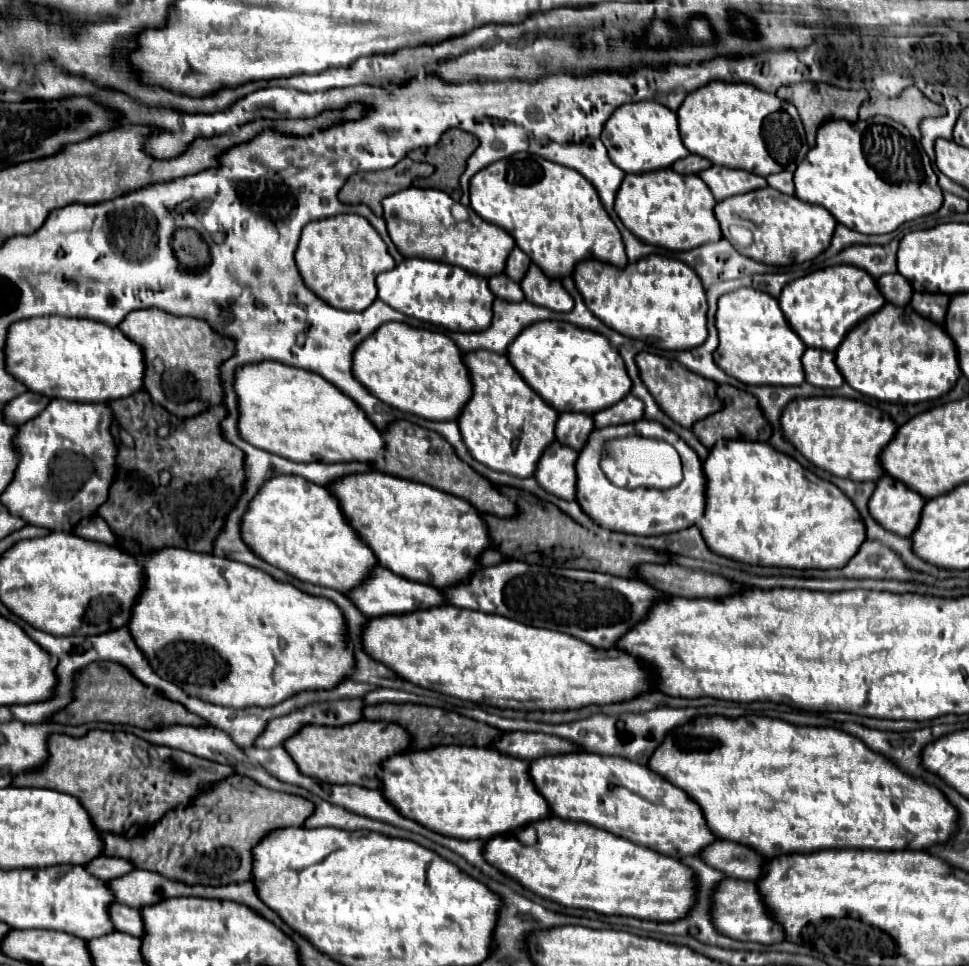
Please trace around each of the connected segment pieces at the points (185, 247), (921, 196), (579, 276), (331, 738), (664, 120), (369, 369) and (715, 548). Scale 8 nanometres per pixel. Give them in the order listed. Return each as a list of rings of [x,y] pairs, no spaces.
[[[190,228],[176,230],[172,246],[184,266],[204,266],[208,262],[208,244]]]
[[[874,116],[870,120],[856,122],[824,122],[818,128],[816,146],[806,154],[804,162],[794,172],[794,186],[800,200],[824,206],[836,222],[862,234],[888,234],[908,220],[936,212],[944,200],[924,148],[912,138],[906,126],[888,116]]]
[[[650,254],[648,258],[618,268],[590,258],[576,266],[574,282],[588,310],[624,336],[646,340],[664,350],[690,350],[708,338],[704,286],[698,274],[680,260]]]
[[[356,722],[340,728],[328,726],[304,726],[302,732],[284,742],[294,762],[312,778],[320,778],[332,784],[356,784],[362,788],[382,788],[380,766],[394,754],[406,752],[412,744],[412,736],[392,722]]]
[[[656,100],[622,104],[620,108],[616,108],[614,114],[604,124],[602,142],[612,162],[628,174],[642,174],[668,168],[672,166],[672,162],[686,158],[690,154],[678,134],[676,112],[672,112],[670,108]]]
[[[388,322],[380,326],[380,330],[372,334],[372,338],[366,338],[356,348],[354,370],[358,382],[372,390],[376,398],[402,412],[410,412],[426,420],[456,420],[472,396],[470,372],[464,364],[464,354],[454,344],[454,340],[450,340],[446,334],[432,332],[426,328],[414,328],[404,322]]]
[[[726,440],[716,444],[710,450],[710,456],[704,460],[704,474],[708,478],[708,502],[706,502],[706,514],[702,516],[702,520],[698,522],[702,536],[706,540],[706,544],[710,546],[712,552],[722,554],[726,558],[734,558],[746,564],[764,564],[764,566],[792,566],[792,568],[842,568],[846,566],[846,562],[860,550],[862,542],[866,540],[866,526],[864,520],[860,516],[860,512],[856,510],[854,502],[832,482],[828,480],[820,480],[816,474],[812,474],[810,470],[806,470],[800,462],[796,462],[794,458],[774,450],[770,444],[762,444],[762,442],[746,442],[746,440]]]

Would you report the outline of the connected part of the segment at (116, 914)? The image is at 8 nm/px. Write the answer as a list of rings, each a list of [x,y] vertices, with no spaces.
[[[116,904],[112,906],[112,920],[116,922],[116,928],[120,932],[128,932],[138,938],[144,936],[144,920],[140,910],[124,906],[124,904]]]

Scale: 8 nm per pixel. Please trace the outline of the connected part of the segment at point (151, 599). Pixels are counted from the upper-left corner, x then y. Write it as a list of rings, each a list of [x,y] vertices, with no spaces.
[[[160,550],[160,554],[138,556],[138,562],[140,562],[140,566],[144,566],[146,584],[132,610],[128,628],[130,628],[132,636],[136,638],[136,644],[140,646],[140,650],[146,652],[146,658],[150,660],[156,674],[160,674],[164,680],[176,682],[176,686],[180,686],[188,694],[198,696],[204,702],[220,704],[220,706],[228,706],[228,708],[276,706],[276,704],[284,702],[286,698],[306,692],[306,690],[332,690],[352,674],[352,670],[356,666],[356,656],[350,646],[346,618],[332,600],[322,598],[322,596],[310,596],[288,582],[278,582],[264,570],[258,570],[258,568],[252,568],[248,564],[240,564],[234,560],[218,558],[212,554],[196,554],[196,552],[188,552],[188,550]]]

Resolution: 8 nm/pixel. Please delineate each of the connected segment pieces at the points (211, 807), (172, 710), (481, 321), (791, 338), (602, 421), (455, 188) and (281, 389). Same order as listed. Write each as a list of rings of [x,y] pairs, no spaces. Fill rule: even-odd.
[[[236,774],[236,776],[230,776],[230,778],[218,782],[208,792],[194,798],[194,804],[190,804],[188,808],[178,810],[178,812],[168,812],[166,818],[160,820],[160,824],[152,826],[150,830],[146,830],[134,838],[112,836],[112,834],[102,834],[102,838],[106,842],[108,856],[128,858],[140,870],[158,872],[170,880],[178,880],[178,882],[186,882],[186,884],[226,886],[226,884],[234,884],[234,882],[252,880],[252,848],[262,838],[266,838],[270,832],[280,830],[280,828],[304,826],[304,820],[308,816],[312,816],[312,812],[314,812],[314,804],[308,802],[306,798],[268,790],[268,788],[256,784],[254,780]]]
[[[96,662],[82,670],[78,676],[78,686],[74,690],[74,702],[68,704],[62,712],[54,716],[54,722],[66,718],[66,724],[78,726],[86,722],[114,722],[114,724],[130,724],[144,730],[164,728],[164,726],[208,726],[200,716],[188,712],[180,702],[172,702],[164,698],[156,688],[144,686],[132,672],[116,662]]]
[[[406,258],[396,268],[380,274],[376,284],[378,298],[406,316],[458,332],[474,332],[490,326],[494,294],[488,288],[488,280],[480,278],[478,274],[468,274],[460,266],[422,258]]]
[[[740,288],[736,292],[724,294],[718,300],[716,328],[720,336],[720,346],[714,358],[726,374],[744,384],[800,386],[804,382],[800,358],[806,346],[786,322],[778,300],[770,294],[752,288]]]
[[[628,394],[624,400],[618,404],[594,414],[596,428],[606,428],[614,424],[628,424],[628,422],[638,422],[644,418],[644,402],[638,400],[636,396]]]
[[[448,130],[440,142],[432,148],[412,150],[408,158],[416,162],[428,162],[436,168],[434,176],[430,176],[430,186],[440,188],[452,198],[460,198],[460,176],[466,170],[466,160],[478,148],[478,138],[464,130]]]
[[[266,360],[242,366],[236,372],[234,388],[240,404],[240,434],[244,434],[244,440],[256,448],[278,454],[292,462],[374,462],[382,456],[386,444],[382,432],[368,420],[366,412],[352,402],[352,398],[316,372]]]

